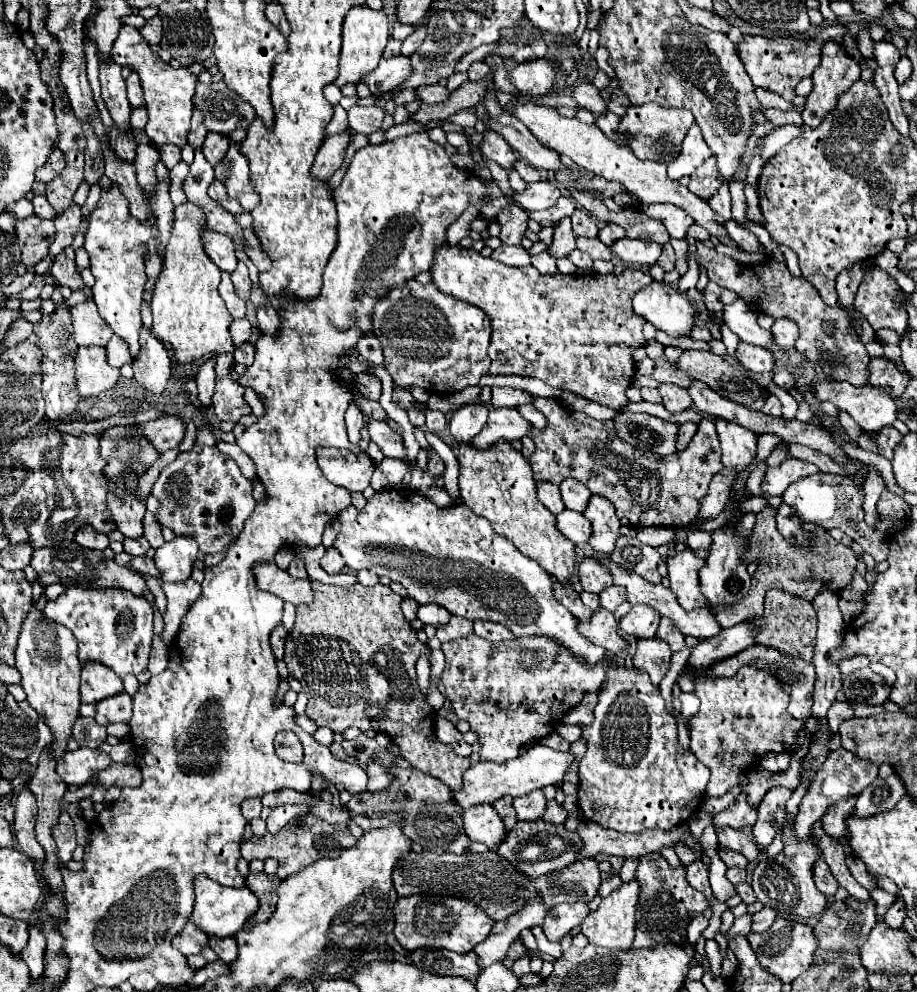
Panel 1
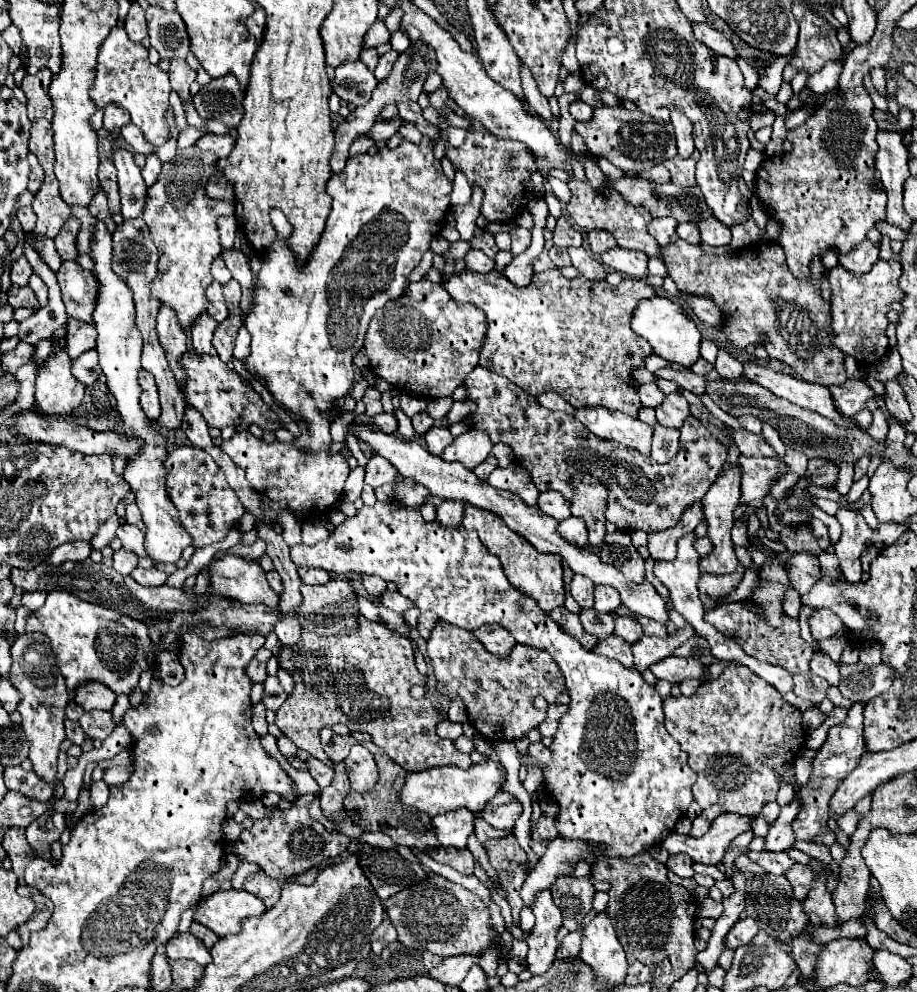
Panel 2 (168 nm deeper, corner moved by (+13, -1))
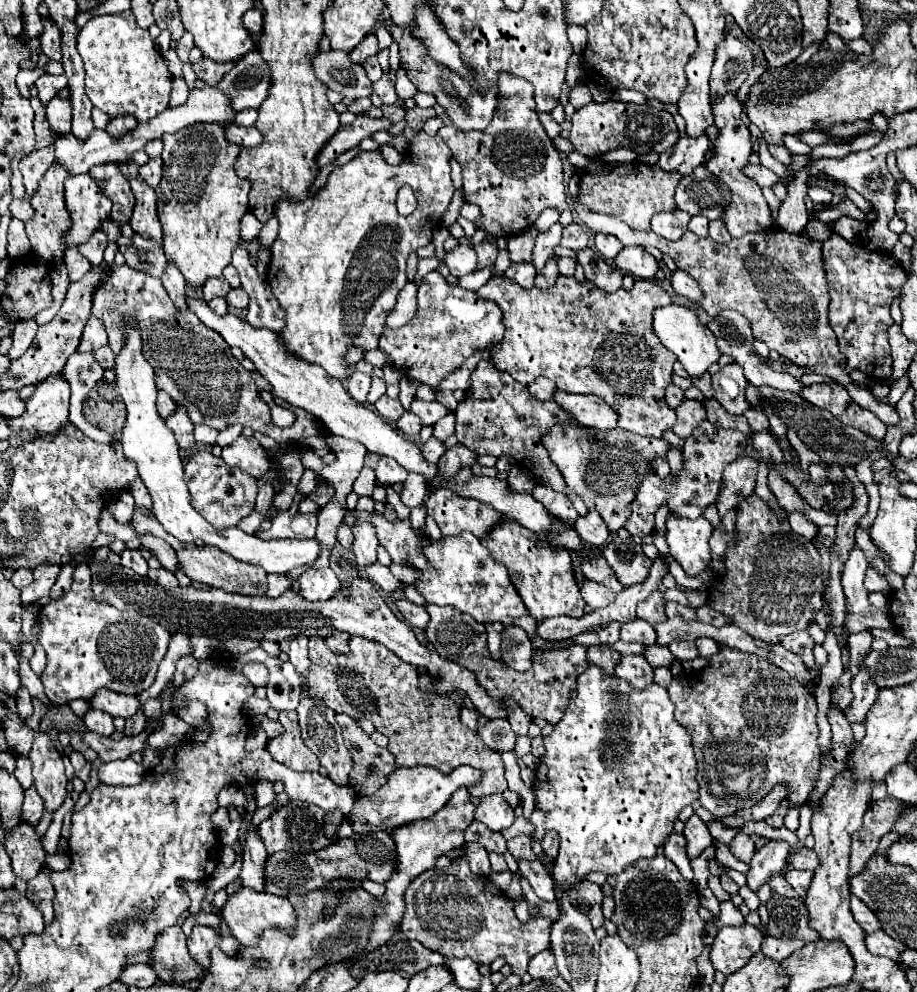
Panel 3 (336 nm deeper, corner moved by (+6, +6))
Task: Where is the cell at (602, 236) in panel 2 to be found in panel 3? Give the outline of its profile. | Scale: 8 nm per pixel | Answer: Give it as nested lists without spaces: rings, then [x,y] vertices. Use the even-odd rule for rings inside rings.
[[[598,232],[596,234],[596,250],[604,256],[604,258],[614,258],[618,254],[618,250],[622,250],[622,242],[616,238],[616,236],[610,236],[610,234],[602,234]]]

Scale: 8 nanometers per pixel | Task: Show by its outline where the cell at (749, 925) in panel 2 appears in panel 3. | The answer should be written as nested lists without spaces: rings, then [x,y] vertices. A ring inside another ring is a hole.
[[[752,924],[720,928],[710,952],[714,970],[720,970],[726,976],[734,974],[750,960],[754,952],[760,950],[762,938],[762,930]]]

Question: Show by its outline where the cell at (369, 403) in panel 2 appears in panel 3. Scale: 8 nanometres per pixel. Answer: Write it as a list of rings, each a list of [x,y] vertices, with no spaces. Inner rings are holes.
[[[382,394],[378,400],[376,400],[376,410],[378,410],[378,414],[384,418],[384,420],[388,420],[388,422],[396,422],[398,418],[400,418],[400,414],[404,412],[404,408],[402,408],[402,404],[398,402],[398,400],[392,400],[392,398],[388,398],[386,394]]]

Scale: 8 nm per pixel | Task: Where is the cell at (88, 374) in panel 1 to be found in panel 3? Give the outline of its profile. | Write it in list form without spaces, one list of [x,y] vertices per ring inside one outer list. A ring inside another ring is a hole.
[[[52,374],[36,386],[36,392],[26,402],[26,414],[10,418],[10,426],[18,436],[10,438],[10,446],[22,446],[36,440],[38,434],[56,432],[68,422],[70,384],[62,374]]]

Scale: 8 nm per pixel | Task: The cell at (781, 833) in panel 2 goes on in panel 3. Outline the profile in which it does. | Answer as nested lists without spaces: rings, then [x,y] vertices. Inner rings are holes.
[[[768,840],[762,848],[756,850],[752,862],[750,862],[750,872],[746,876],[748,886],[756,892],[764,882],[774,872],[780,872],[786,864],[786,858],[790,854],[790,844],[784,840]]]

